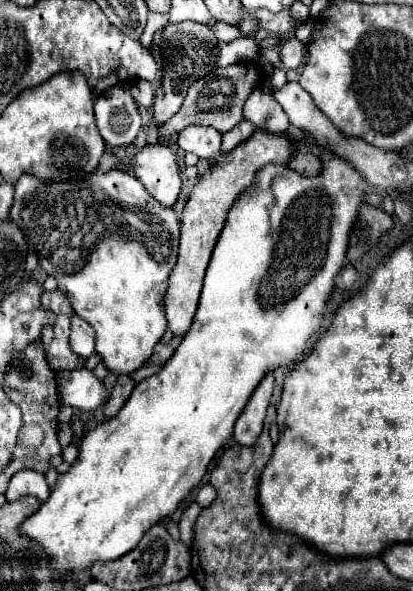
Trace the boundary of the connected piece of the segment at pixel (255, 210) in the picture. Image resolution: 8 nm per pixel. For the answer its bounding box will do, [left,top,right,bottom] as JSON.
[22,151,366,575]

